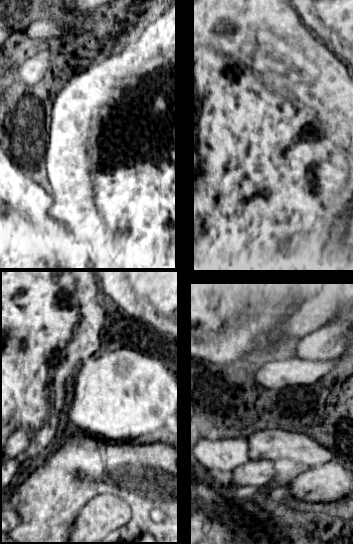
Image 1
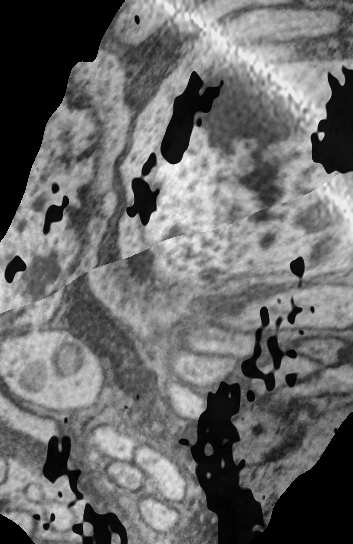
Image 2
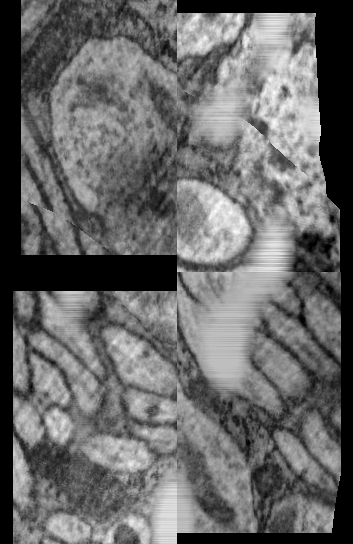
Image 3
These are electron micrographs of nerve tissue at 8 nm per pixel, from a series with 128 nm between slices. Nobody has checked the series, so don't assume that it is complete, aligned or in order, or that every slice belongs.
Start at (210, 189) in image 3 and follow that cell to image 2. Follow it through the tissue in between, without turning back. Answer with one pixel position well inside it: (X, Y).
(53, 370)

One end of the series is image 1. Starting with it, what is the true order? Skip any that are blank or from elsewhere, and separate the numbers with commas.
1, 2, 3

